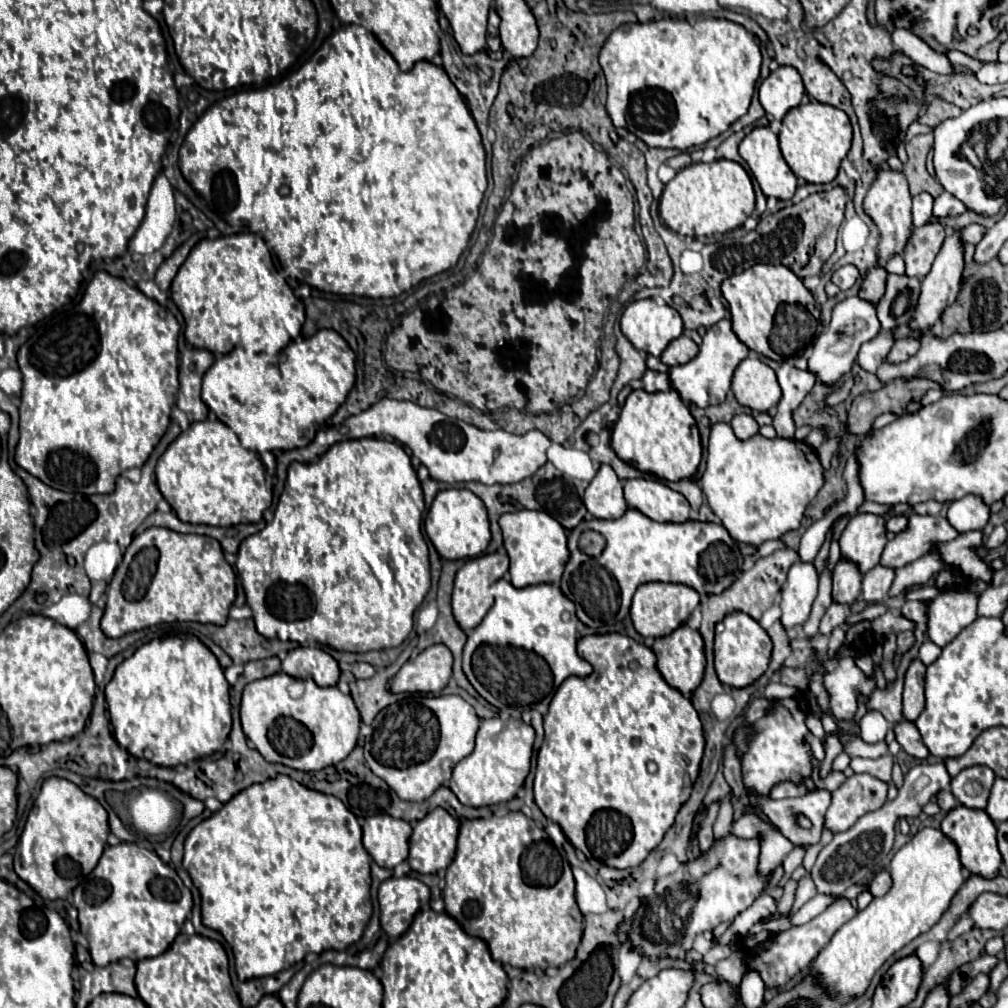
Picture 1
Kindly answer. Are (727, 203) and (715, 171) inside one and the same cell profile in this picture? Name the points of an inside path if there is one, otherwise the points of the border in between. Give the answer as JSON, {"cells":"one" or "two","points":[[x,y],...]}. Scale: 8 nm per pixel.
{"cells":"one","points":[[726,184]]}

